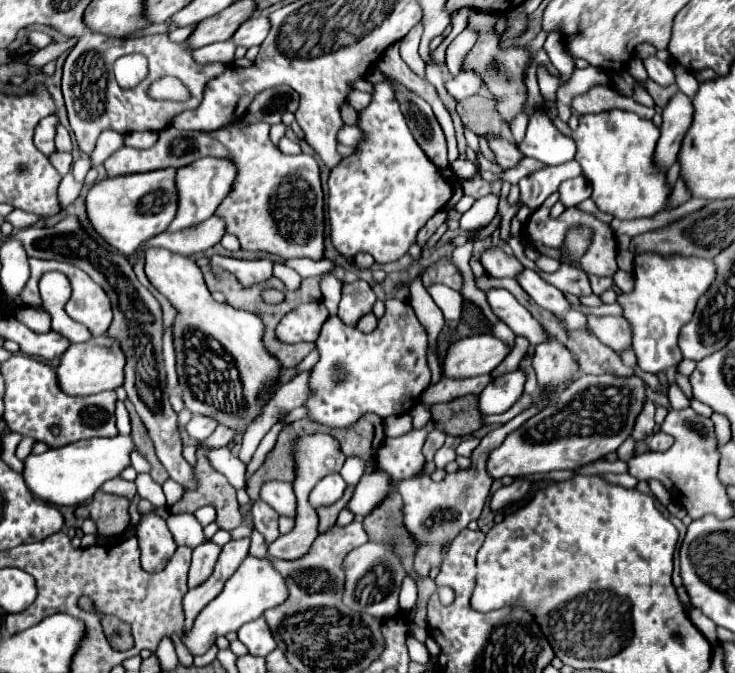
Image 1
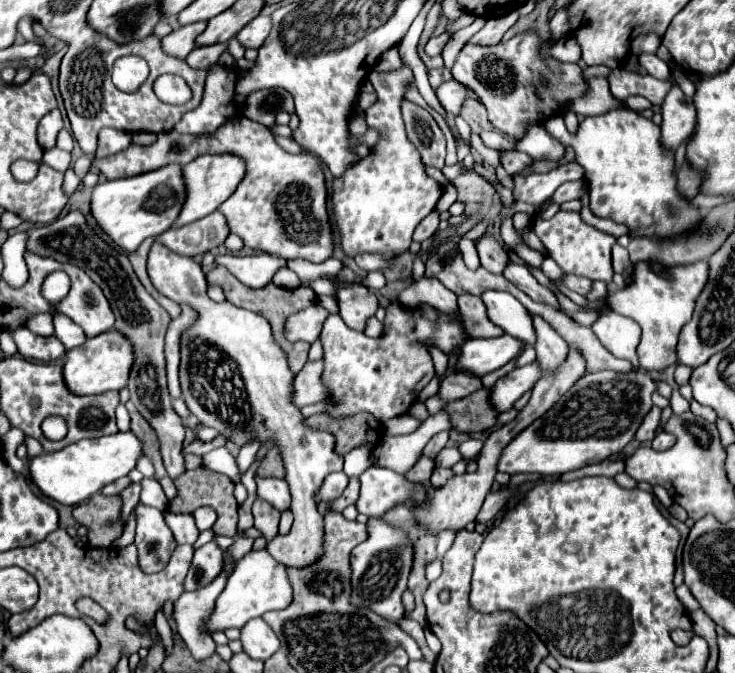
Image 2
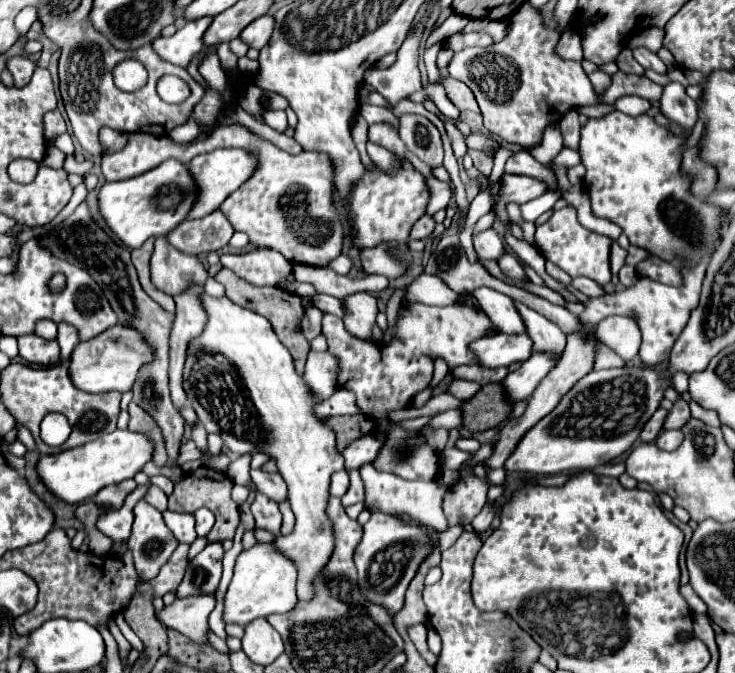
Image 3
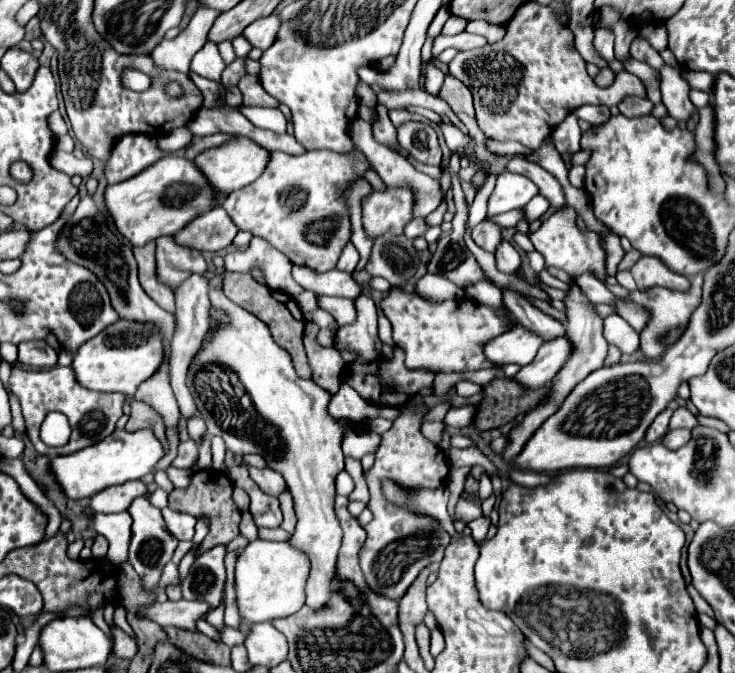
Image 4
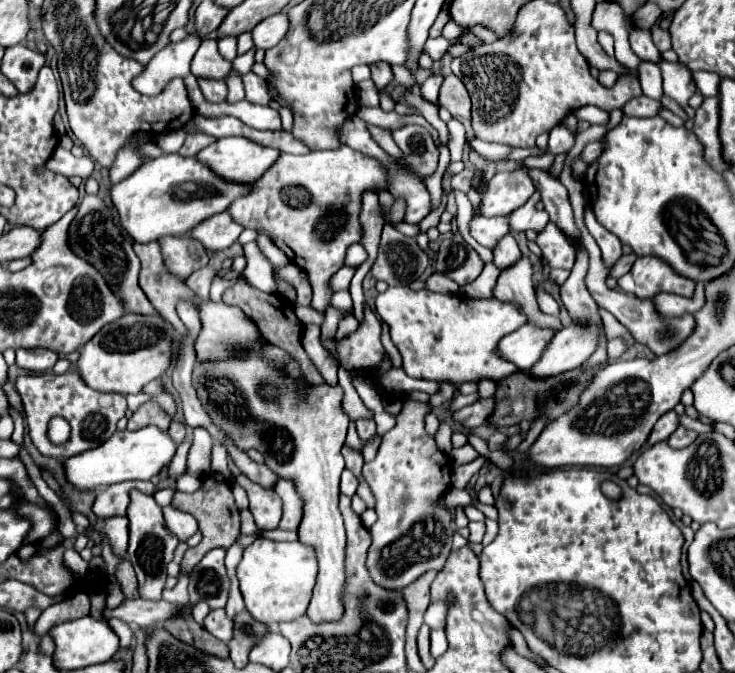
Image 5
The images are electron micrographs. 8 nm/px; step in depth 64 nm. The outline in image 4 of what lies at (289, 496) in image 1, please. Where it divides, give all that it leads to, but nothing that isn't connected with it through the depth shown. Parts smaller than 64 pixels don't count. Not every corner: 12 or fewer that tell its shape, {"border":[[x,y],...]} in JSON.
{"border":[[248,468],[250,478],[270,496],[280,496],[284,478],[272,468]]}

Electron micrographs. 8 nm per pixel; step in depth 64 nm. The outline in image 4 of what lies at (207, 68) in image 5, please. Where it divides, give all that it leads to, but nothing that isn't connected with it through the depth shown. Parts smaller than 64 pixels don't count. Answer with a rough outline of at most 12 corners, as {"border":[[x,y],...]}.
{"border":[[204,44],[190,70],[220,82],[224,60],[217,44]]}

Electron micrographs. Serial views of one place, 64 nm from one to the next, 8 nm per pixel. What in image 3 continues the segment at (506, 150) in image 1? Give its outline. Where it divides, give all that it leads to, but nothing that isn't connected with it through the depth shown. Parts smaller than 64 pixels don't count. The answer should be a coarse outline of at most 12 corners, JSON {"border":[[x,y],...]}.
{"border":[[526,150],[512,154],[506,174],[526,174],[556,188],[554,172],[536,162]]}

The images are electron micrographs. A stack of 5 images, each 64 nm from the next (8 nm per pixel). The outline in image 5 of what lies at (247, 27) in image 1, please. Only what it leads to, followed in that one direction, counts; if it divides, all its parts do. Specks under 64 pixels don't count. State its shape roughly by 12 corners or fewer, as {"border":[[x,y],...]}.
{"border":[[284,12],[268,16],[252,28],[256,48],[268,50],[284,38]]}

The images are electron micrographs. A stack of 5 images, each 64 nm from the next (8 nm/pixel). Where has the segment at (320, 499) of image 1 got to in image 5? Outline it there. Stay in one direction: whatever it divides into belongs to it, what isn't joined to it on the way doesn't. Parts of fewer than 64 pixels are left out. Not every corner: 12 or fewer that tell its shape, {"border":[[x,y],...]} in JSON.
{"border":[[344,470],[340,492],[354,496],[358,480],[352,472]]}

